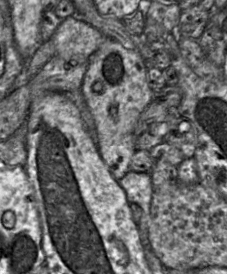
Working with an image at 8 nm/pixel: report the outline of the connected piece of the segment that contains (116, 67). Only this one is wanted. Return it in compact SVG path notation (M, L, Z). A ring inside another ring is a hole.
M106 39L99 49L90 57L81 91L96 125L95 141L102 160L107 165L116 181L122 179L130 170L130 163L137 151L134 130L142 112L153 100L153 91L147 80L145 62L135 49L125 48L116 40Z

